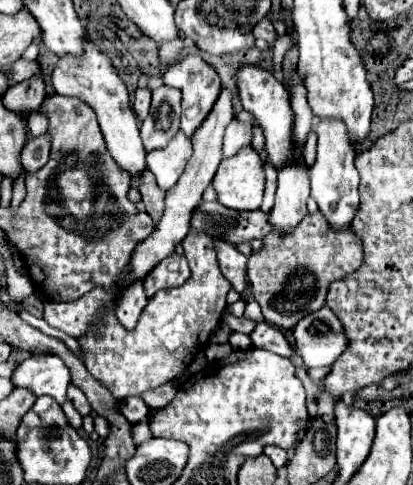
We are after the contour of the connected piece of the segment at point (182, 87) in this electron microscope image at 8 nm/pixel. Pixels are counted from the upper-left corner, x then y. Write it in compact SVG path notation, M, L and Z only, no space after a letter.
M188 54L182 60L174 62L172 66L168 66L162 74L162 80L166 86L178 88L182 92L182 116L180 116L180 130L184 130L186 138L192 138L192 134L200 128L200 124L204 122L204 118L208 118L212 106L216 104L216 98L220 96L222 90L222 82L218 72L202 58L196 54Z

